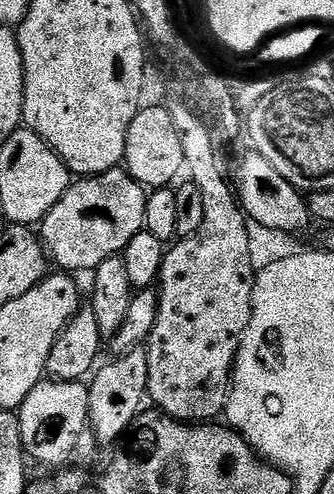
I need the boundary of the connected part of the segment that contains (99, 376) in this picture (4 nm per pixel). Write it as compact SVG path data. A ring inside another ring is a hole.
M136 350L124 352L111 359L115 360L109 361L107 365L104 363L90 377L89 387L91 393L89 394L89 414L87 419L90 431L92 433L95 431L97 443L117 443L116 445L118 445L126 437L131 424L135 421L135 417L139 415L145 401L148 399L149 358L146 351Z

